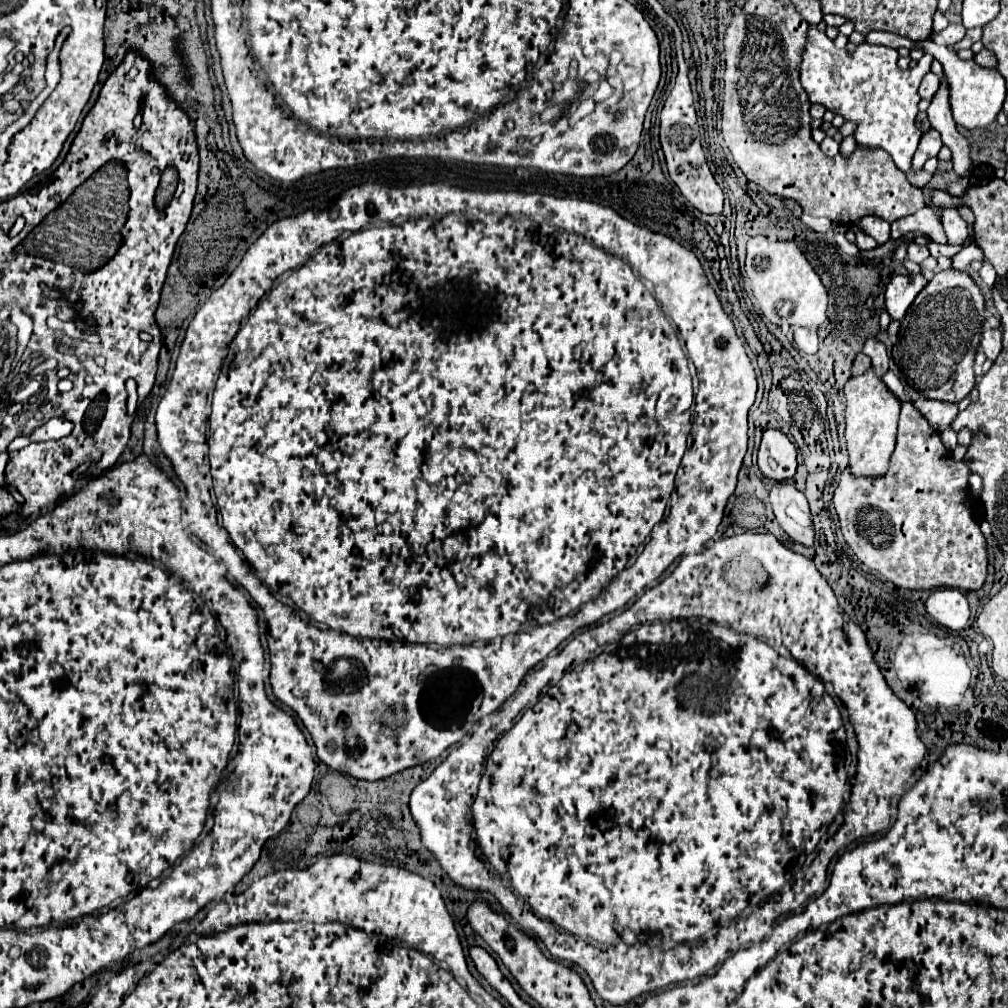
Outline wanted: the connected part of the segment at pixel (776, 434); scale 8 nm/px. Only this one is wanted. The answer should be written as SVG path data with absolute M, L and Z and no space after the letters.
M764 430L758 448L758 468L766 478L784 482L796 472L796 448L780 430Z

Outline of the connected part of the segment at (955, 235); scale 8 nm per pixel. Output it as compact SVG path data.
M948 206L942 212L942 226L948 236L948 244L962 244L964 238L968 236L968 228L962 216L958 214L958 206Z

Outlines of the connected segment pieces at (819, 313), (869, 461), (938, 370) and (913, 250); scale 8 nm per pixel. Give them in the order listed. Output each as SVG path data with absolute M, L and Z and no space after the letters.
M764 236L750 238L746 246L744 272L752 286L752 294L762 308L762 314L772 324L786 328L818 328L826 320L828 292L794 242L768 242Z
M868 370L862 376L850 378L844 386L844 394L846 394L844 438L850 454L850 462L848 462L850 474L856 478L884 476L896 444L896 422L900 414L900 402L890 394L890 390L886 390L886 384L872 370Z
M958 270L934 274L902 318L898 344L892 348L892 358L906 384L930 400L960 402L966 398L976 386L972 366L982 336L982 324L984 298L974 280Z
M914 242L908 246L908 256L906 256L908 260L920 264L920 262L924 262L928 256L930 256L930 252L928 252L926 246L918 246L918 244L914 244Z

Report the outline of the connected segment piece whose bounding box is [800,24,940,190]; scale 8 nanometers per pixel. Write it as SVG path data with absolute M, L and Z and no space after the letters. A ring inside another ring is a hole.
M810 24L802 50L800 82L812 104L822 104L826 110L832 110L834 114L844 116L844 120L856 124L856 132L852 136L860 148L886 150L896 166L906 174L908 182L924 190L932 174L926 170L912 170L912 156L922 136L916 126L916 116L920 98L930 100L936 94L940 86L940 76L930 72L930 64L934 60L932 54L924 54L920 62L908 70L900 70L896 66L896 60L898 52L894 48L874 46L868 42L858 44L852 54L846 48L838 50L834 42L826 36L826 32ZM918 82L922 82L920 90Z

